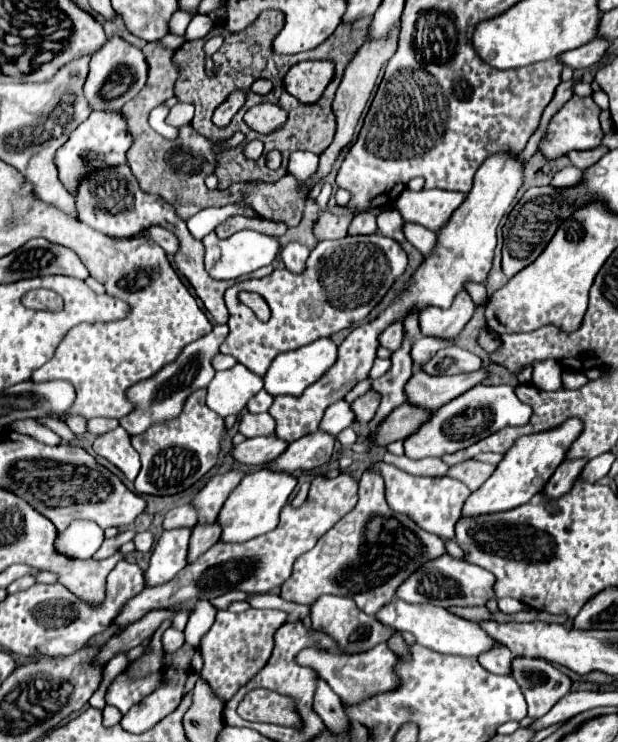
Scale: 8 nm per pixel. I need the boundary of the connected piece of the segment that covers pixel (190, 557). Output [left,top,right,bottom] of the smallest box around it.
[187,523,221,563]

